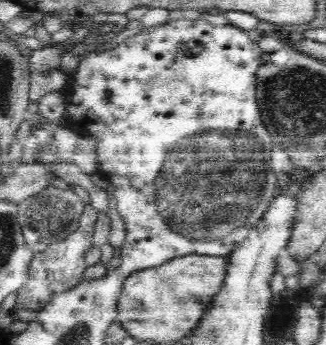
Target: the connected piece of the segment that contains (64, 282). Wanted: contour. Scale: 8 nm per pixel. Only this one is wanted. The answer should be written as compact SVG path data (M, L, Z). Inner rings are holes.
M85 204L84 212L80 215L76 230L72 231L67 237L58 240L58 242L52 242L43 251L34 253L28 280L20 290L17 290L17 301L11 311L14 319L32 322L38 316L40 310L44 308L46 302L50 301L50 298L53 298L56 294L66 293L80 285L87 267L85 255L93 247L94 224L98 217L96 208L92 204Z

